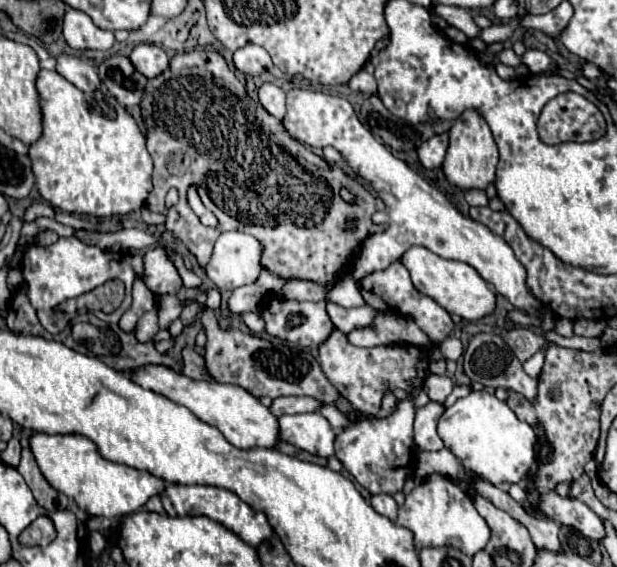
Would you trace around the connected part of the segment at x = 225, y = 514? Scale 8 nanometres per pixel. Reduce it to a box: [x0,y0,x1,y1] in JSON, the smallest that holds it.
[161,484,273,546]

